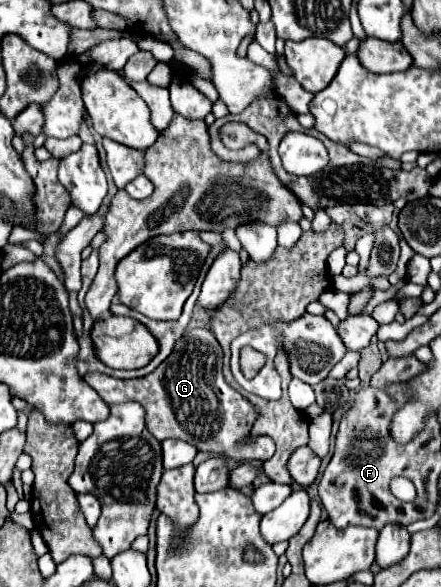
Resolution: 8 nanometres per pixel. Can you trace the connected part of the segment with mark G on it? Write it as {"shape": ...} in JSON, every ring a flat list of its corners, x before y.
{"shape":[[208,329,186,331,176,343,168,361,146,377,116,379,104,373,86,373,84,381,108,403,138,401,146,409,148,431,158,439,180,439,192,443,198,451,224,455,232,459,266,461,274,453,270,437,250,439,256,411,248,399,236,393,222,375,222,349]]}

